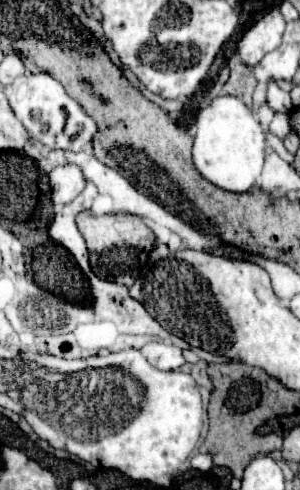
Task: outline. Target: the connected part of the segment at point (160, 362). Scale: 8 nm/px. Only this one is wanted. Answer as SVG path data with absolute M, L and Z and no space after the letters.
M149 342L141 348L141 354L149 360L151 366L159 370L177 370L185 364L181 350L165 342Z

